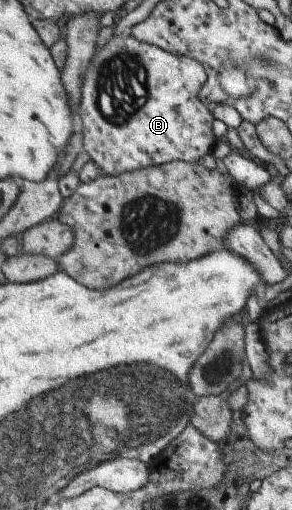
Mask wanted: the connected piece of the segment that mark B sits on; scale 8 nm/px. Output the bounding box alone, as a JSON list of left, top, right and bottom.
[78,32,217,177]

